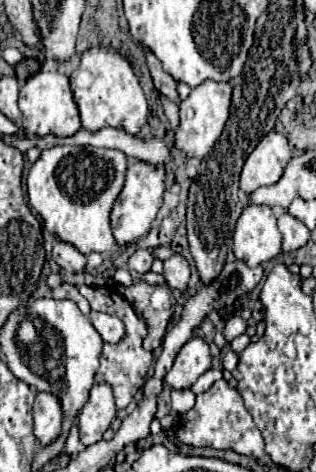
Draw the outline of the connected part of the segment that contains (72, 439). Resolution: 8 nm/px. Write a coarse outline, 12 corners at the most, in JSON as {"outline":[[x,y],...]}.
{"outline":[[73,426],[67,442],[65,452],[69,456],[77,456],[85,450],[79,442],[77,428]]}

